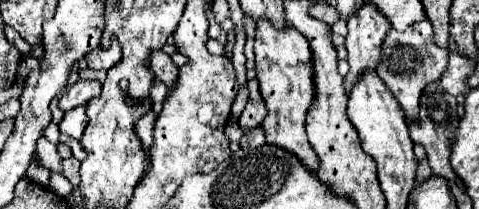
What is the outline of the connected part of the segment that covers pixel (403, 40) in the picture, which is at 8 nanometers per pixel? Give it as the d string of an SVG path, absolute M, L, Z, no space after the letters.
M421 20L417 24L411 24L403 32L389 30L383 44L383 62L377 68L377 74L393 92L405 116L409 116L409 120L417 120L421 92L429 82L437 82L441 78L441 74L445 72L447 60L449 60L449 50L435 46L433 26L429 24L429 20Z

